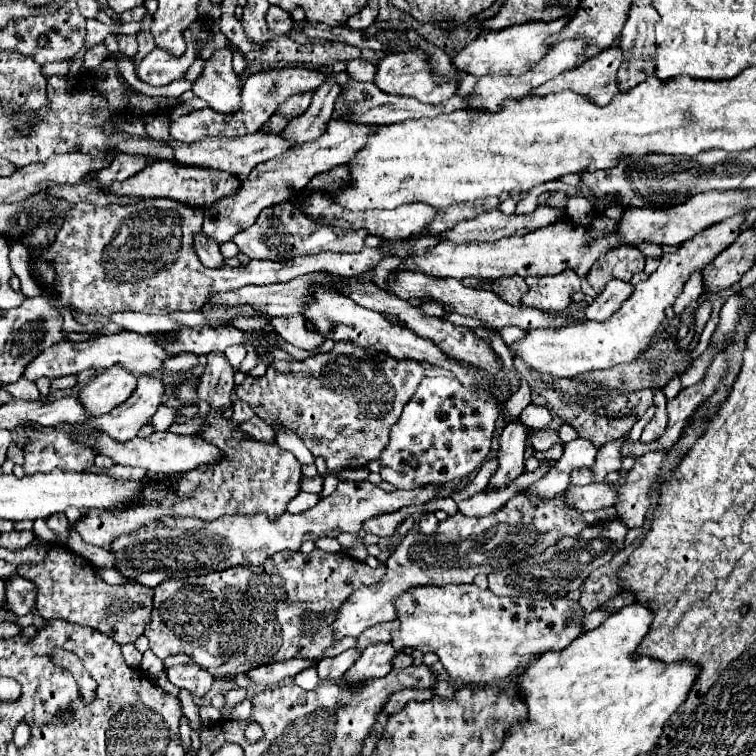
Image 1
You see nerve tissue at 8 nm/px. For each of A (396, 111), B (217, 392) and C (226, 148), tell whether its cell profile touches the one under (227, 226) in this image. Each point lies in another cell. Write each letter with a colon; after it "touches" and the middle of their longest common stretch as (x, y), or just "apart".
A: touches (364, 123)
B: apart
C: touches (266, 160)

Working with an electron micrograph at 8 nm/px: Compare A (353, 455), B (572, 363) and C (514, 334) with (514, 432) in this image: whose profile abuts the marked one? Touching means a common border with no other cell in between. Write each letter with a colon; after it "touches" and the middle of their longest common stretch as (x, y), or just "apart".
A: apart
B: apart
C: apart

